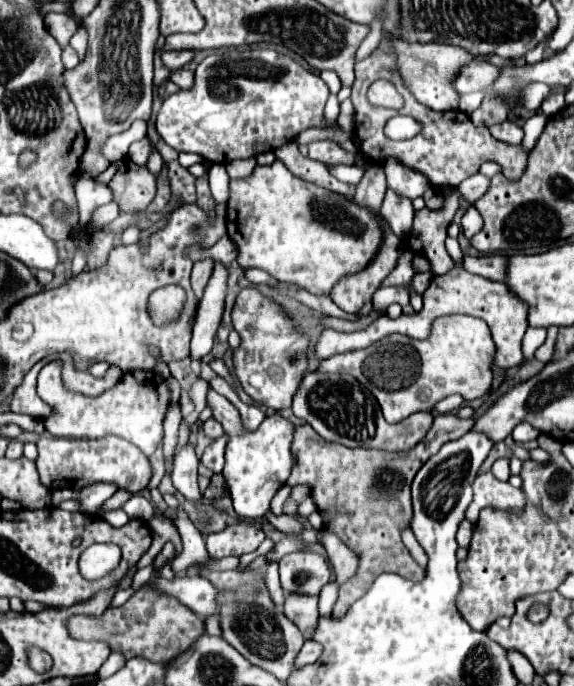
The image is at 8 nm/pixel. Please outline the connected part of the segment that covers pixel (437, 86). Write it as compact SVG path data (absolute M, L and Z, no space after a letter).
M392 38L396 44L396 56L398 56L398 68L402 72L402 78L410 92L426 106L434 110L458 110L458 92L454 92L452 84L458 72L474 60L486 60L486 56L474 56L462 48L454 46L442 46L442 44L408 44L402 40Z

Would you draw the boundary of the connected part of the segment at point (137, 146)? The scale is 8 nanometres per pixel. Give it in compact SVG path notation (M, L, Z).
M144 136L140 142L134 142L128 150L128 156L132 162L136 162L138 166L146 166L148 164L148 158L150 158L150 152L152 152L152 146L150 146L150 140L148 136Z

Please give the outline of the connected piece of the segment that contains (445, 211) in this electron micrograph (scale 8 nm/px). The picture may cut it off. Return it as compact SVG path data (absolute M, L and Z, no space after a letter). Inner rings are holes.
M456 190L454 194L446 196L446 204L442 210L418 210L414 214L412 230L404 234L406 250L414 254L423 254L429 260L435 276L442 276L456 266L444 248L444 240L446 228L452 222L452 216L458 208L458 198L460 192Z

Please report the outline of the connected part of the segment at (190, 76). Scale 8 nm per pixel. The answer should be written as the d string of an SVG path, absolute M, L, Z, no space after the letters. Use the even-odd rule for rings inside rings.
M182 68L182 70L176 70L174 74L172 74L172 78L170 78L178 88L184 88L184 90L188 90L190 86L194 86L194 72L192 70L186 70L186 68Z

